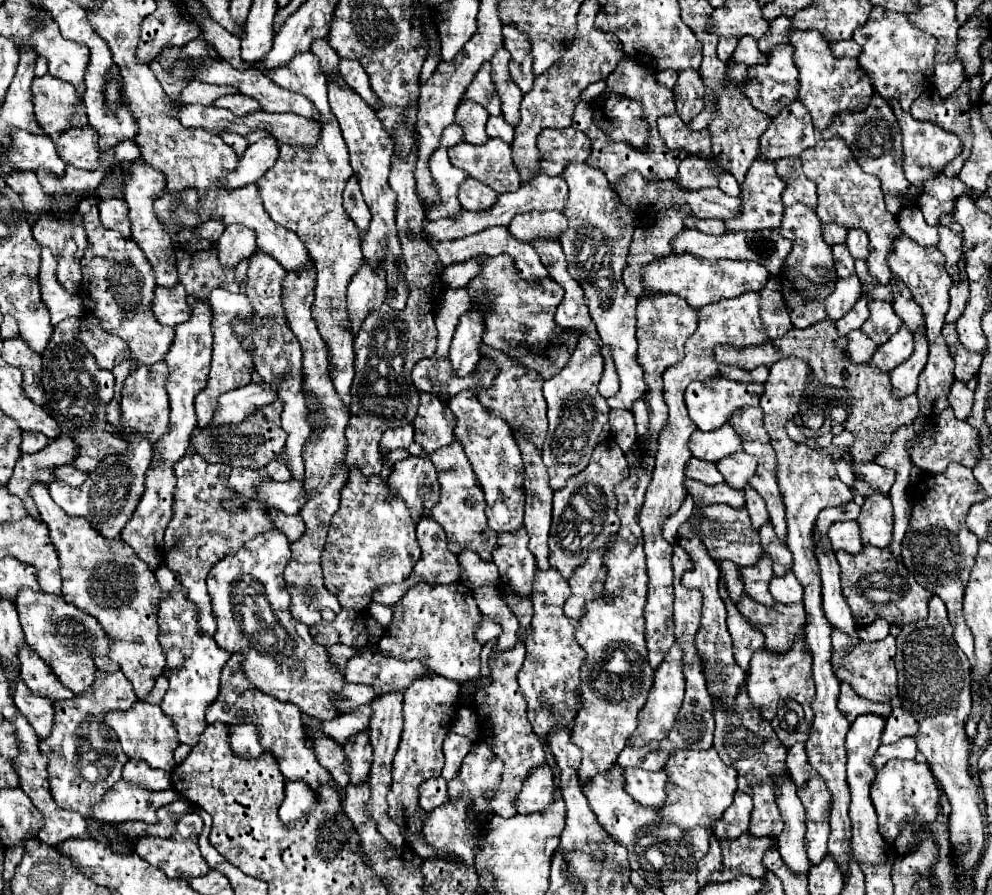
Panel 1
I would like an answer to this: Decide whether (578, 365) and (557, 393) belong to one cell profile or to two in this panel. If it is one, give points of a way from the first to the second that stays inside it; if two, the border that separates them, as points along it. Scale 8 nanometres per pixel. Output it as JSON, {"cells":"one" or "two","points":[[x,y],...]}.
{"cells":"one","points":[[573,382]]}

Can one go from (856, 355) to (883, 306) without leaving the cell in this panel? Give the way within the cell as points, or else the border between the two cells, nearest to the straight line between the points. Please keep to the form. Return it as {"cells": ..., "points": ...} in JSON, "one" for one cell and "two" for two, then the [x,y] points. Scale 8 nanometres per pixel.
{"cells":"two","points":[[861,330],[865,335],[867,335],[867,337],[870,337],[878,346]]}

